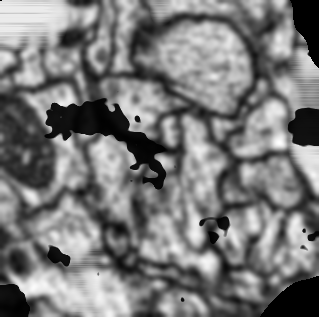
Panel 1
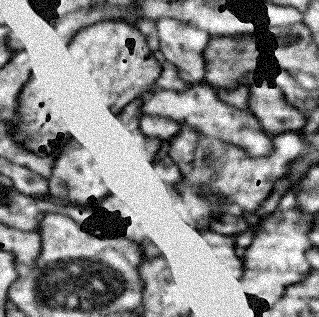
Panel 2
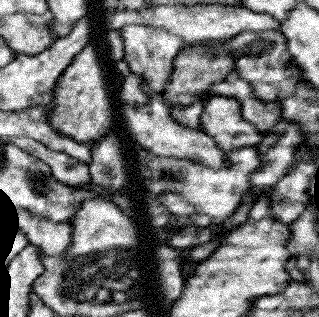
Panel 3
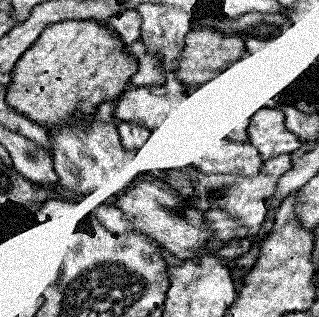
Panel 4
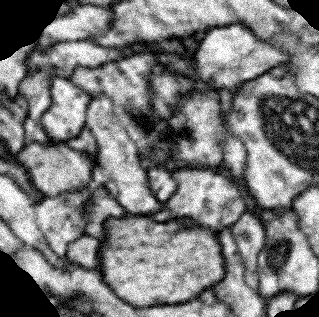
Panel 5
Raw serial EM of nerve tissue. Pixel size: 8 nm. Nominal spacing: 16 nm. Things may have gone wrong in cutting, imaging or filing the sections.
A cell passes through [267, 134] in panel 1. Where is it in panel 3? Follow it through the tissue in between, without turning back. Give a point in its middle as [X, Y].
[149, 51]

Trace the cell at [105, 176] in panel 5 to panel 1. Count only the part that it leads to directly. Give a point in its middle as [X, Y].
[203, 163]

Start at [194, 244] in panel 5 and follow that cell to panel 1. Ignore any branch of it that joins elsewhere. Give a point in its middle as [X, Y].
[206, 62]

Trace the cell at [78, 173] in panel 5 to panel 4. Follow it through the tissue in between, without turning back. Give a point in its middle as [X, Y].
[206, 53]

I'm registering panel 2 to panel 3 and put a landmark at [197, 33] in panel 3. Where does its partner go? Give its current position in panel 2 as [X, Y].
[223, 27]

